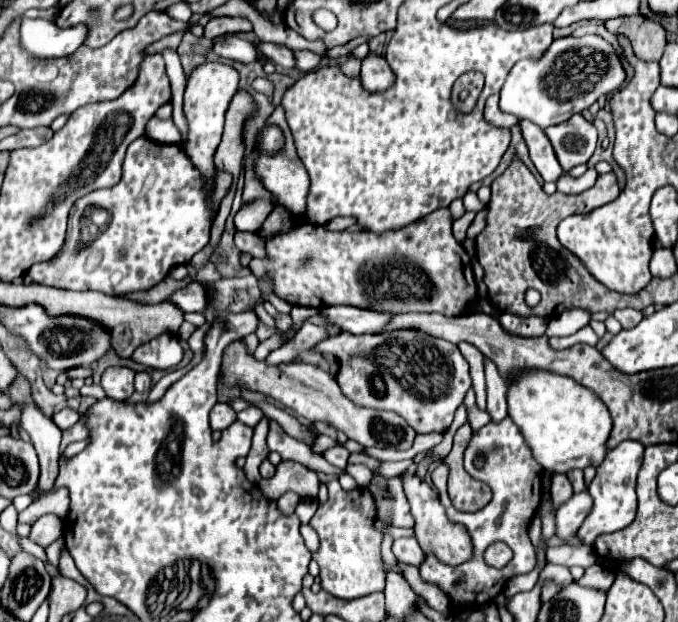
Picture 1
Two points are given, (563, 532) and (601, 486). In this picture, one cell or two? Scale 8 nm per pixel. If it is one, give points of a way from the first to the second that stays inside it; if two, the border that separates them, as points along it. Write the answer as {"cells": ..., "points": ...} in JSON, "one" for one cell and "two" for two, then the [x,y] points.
{"cells":"two","points":[[582,545],[582,542],[578,541],[575,537],[581,524],[592,512],[594,506],[593,497],[589,494],[588,489]]}

